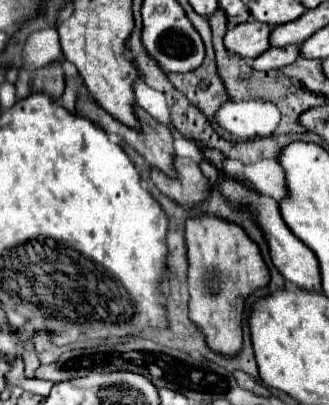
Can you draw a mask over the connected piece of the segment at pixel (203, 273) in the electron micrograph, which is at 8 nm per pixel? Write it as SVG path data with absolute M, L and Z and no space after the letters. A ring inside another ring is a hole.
M211 216L189 218L185 224L185 242L189 254L189 318L203 330L213 350L229 356L237 354L243 340L241 316L245 296L269 282L269 270L259 248L237 224Z

